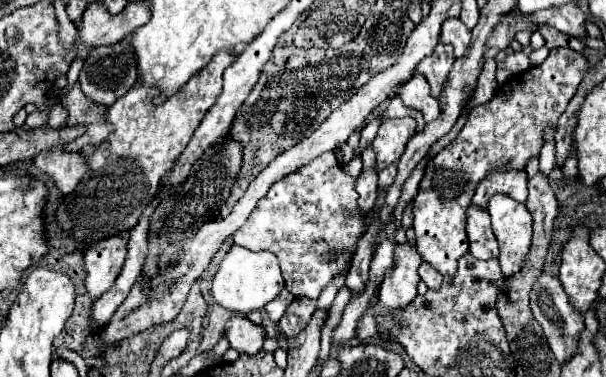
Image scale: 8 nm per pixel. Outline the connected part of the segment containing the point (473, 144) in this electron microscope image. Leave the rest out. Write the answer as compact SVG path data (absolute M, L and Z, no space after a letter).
M569 46L553 48L543 64L513 74L497 88L491 102L475 106L457 138L431 158L415 198L413 228L419 254L437 272L453 276L457 272L457 260L469 250L465 222L477 184L489 172L507 166L513 166L513 170L525 170L529 158L539 158L545 144L543 130L557 126L557 118L565 112L587 70L589 60L583 54Z

